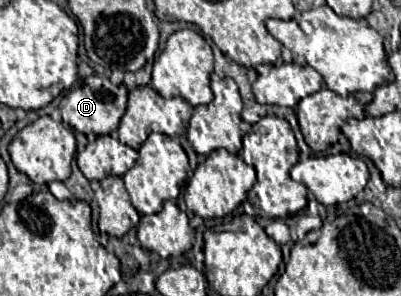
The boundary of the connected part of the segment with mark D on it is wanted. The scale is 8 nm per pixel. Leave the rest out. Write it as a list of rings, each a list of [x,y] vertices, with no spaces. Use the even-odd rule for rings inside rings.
[[[90,76],[78,86],[74,86],[60,102],[62,121],[76,132],[82,134],[112,134],[118,130],[120,118],[126,112],[128,102],[128,88],[124,84],[112,84],[106,76]]]

